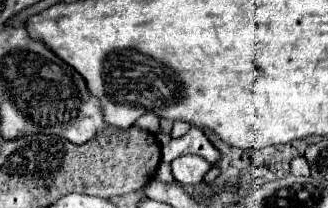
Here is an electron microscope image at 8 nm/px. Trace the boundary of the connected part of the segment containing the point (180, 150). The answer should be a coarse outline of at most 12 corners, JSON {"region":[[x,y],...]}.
{"region":[[199,127],[161,147],[163,161],[187,153],[213,165],[219,151]]}

